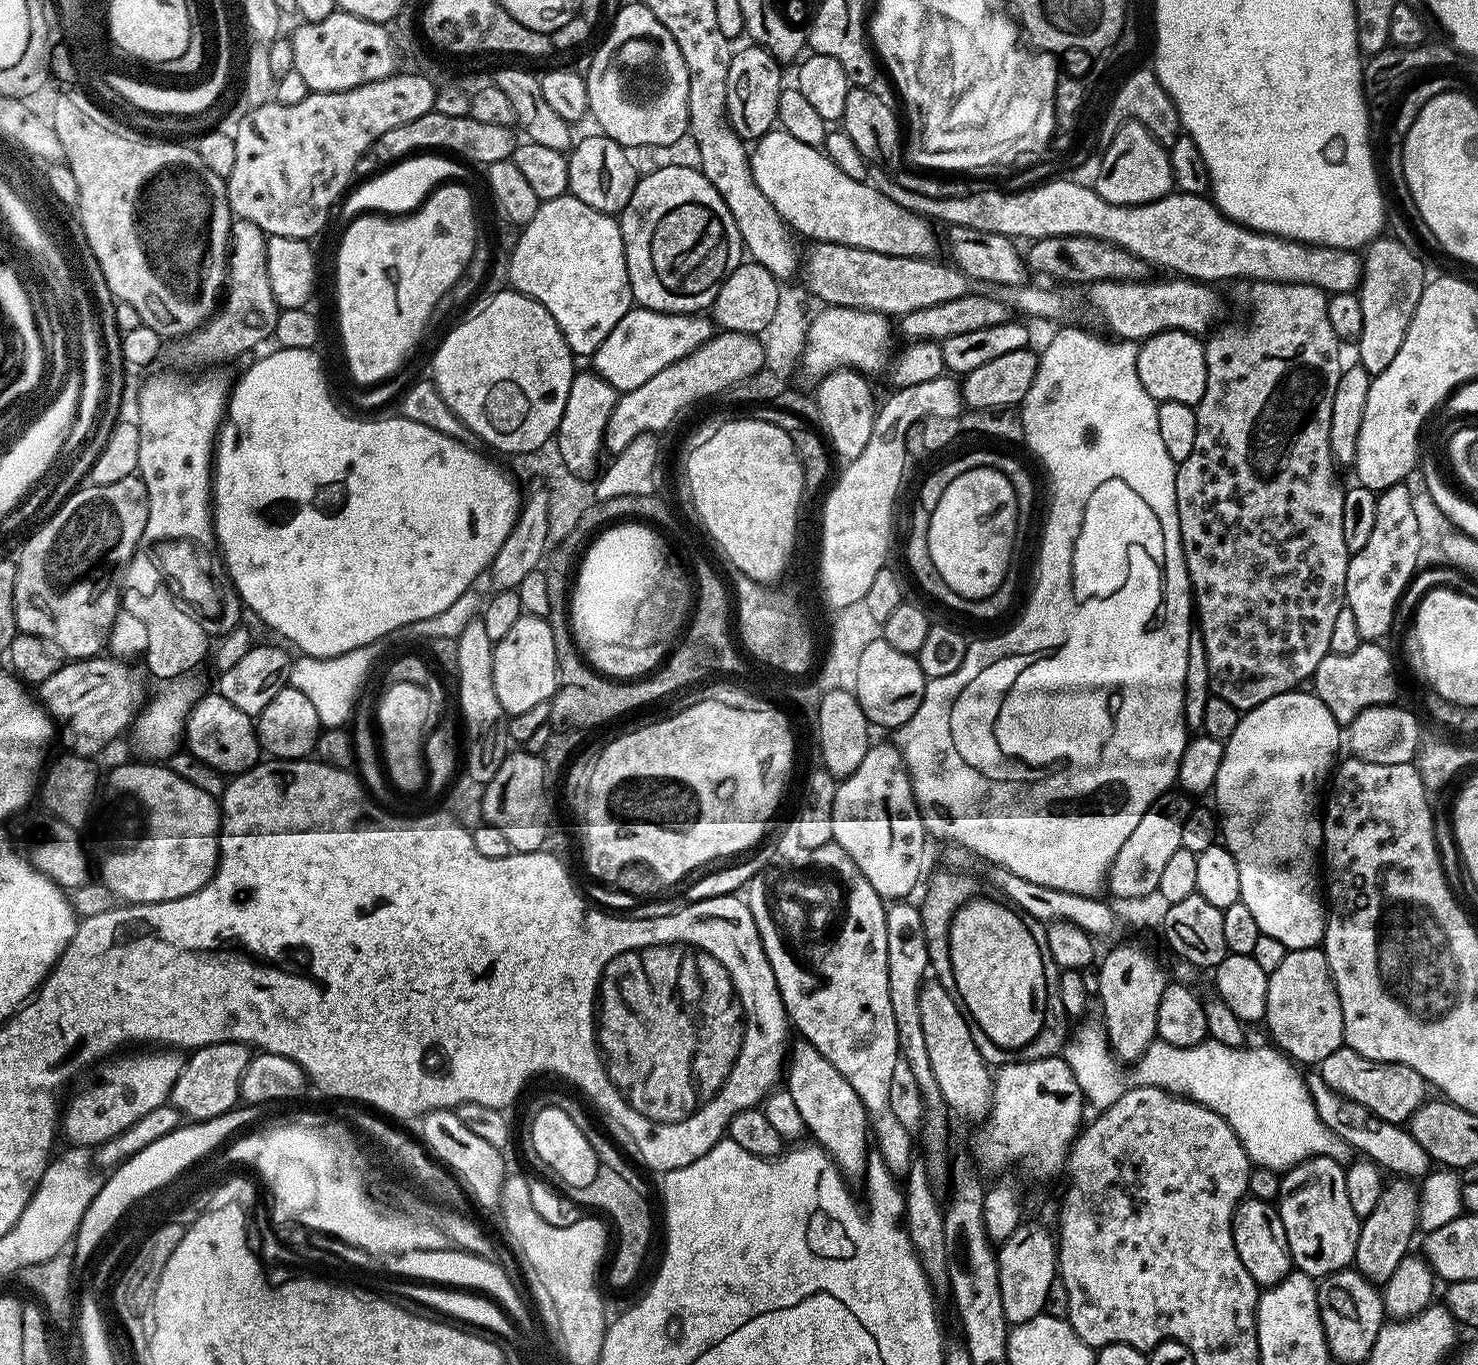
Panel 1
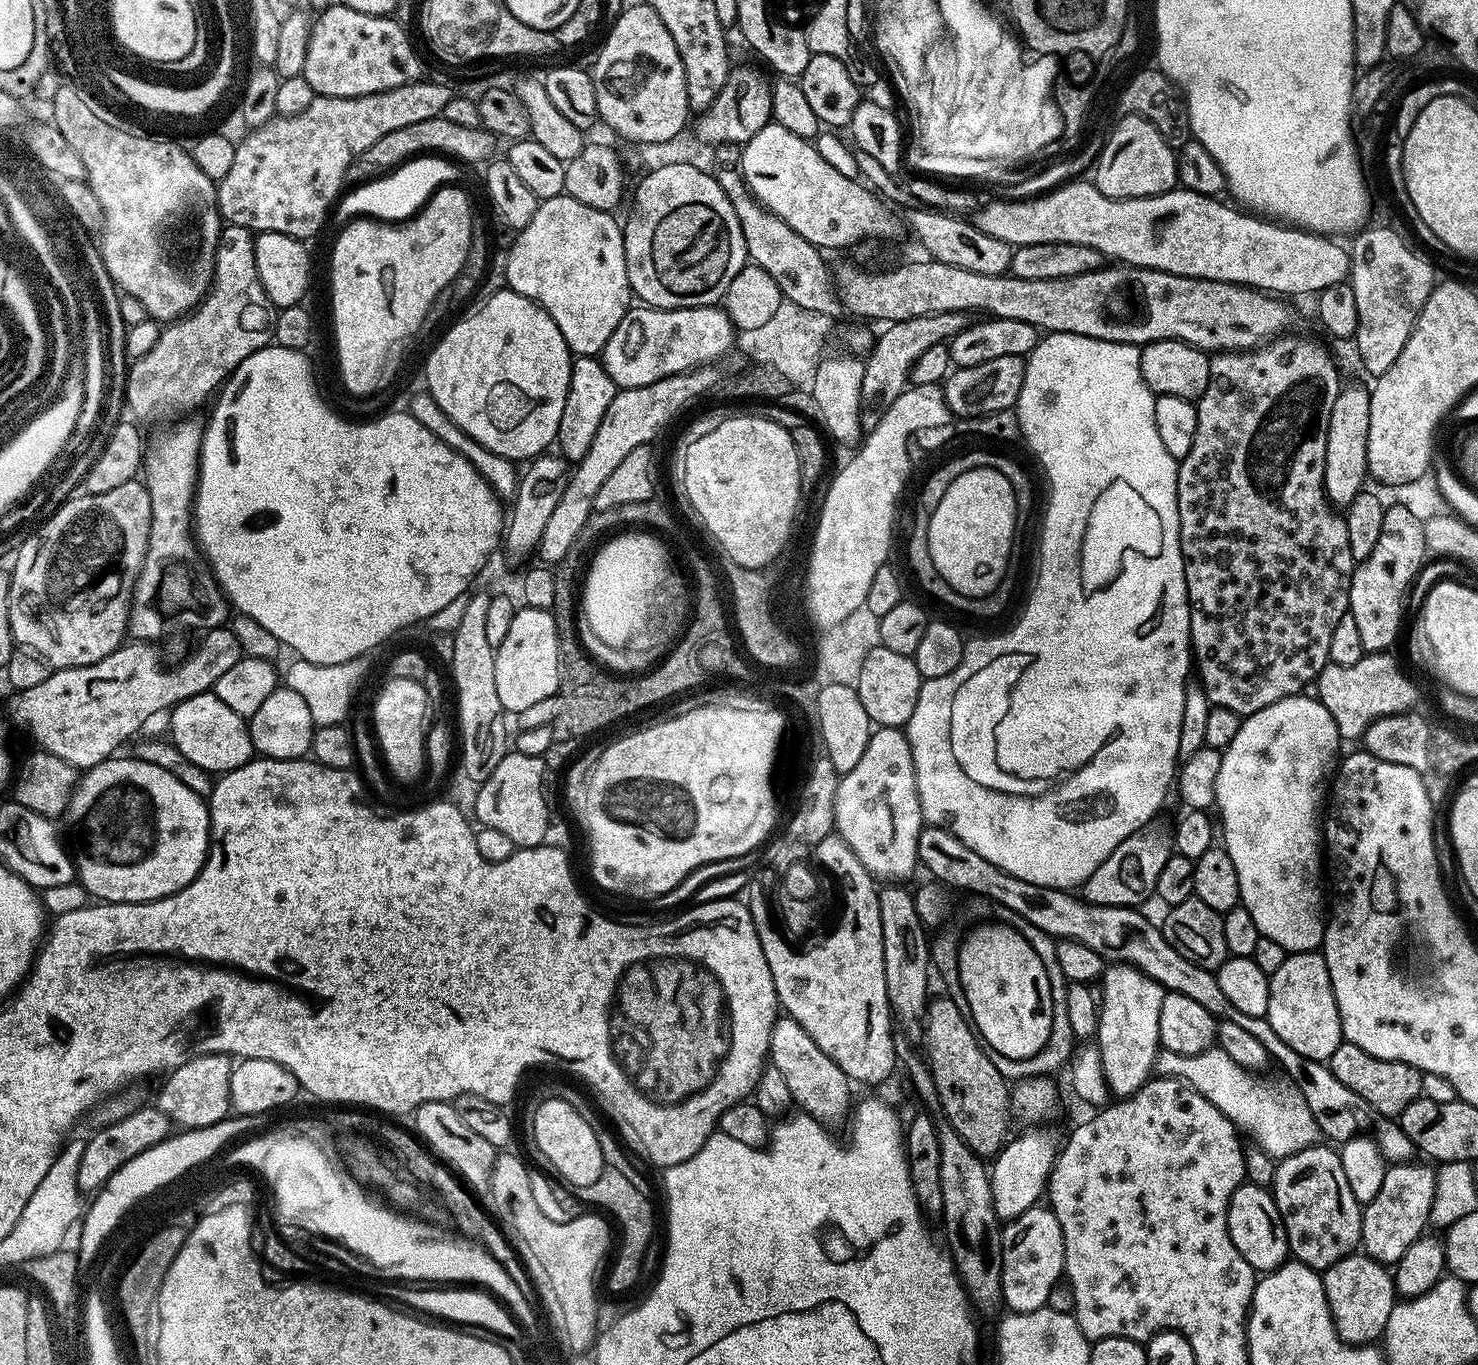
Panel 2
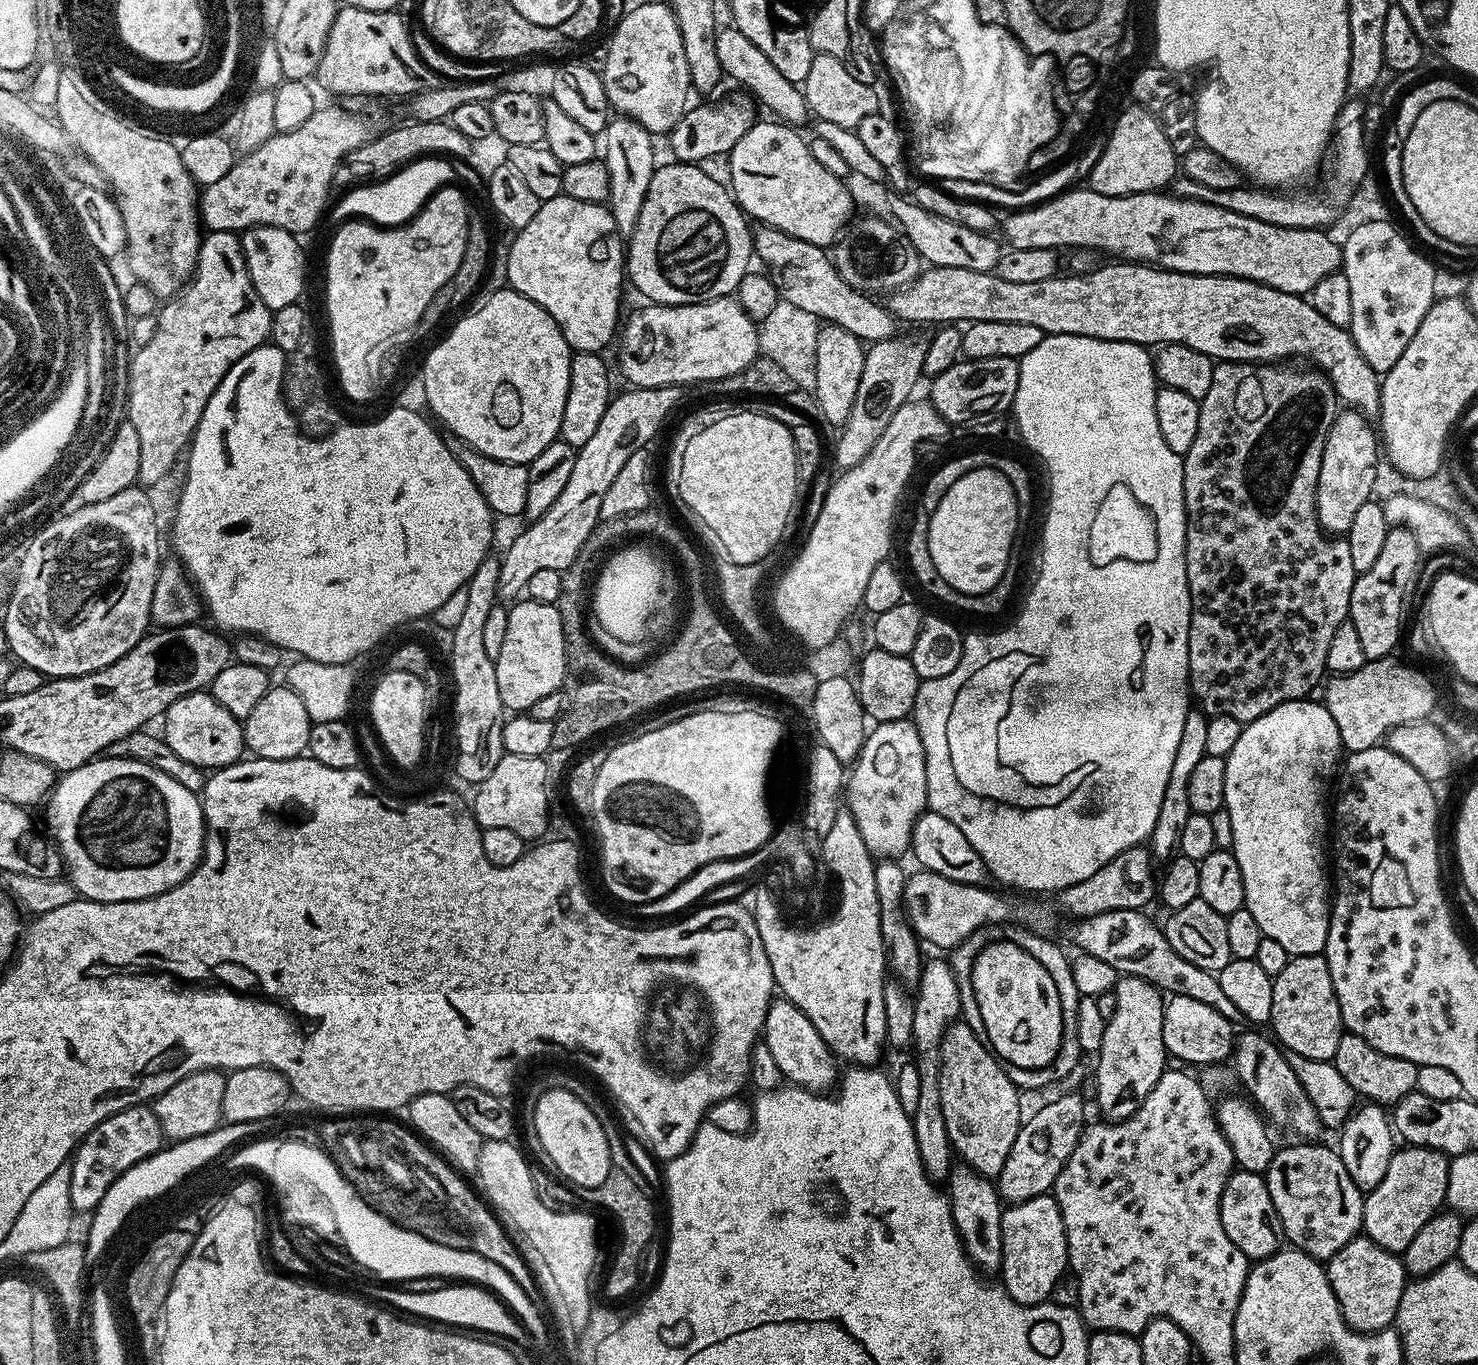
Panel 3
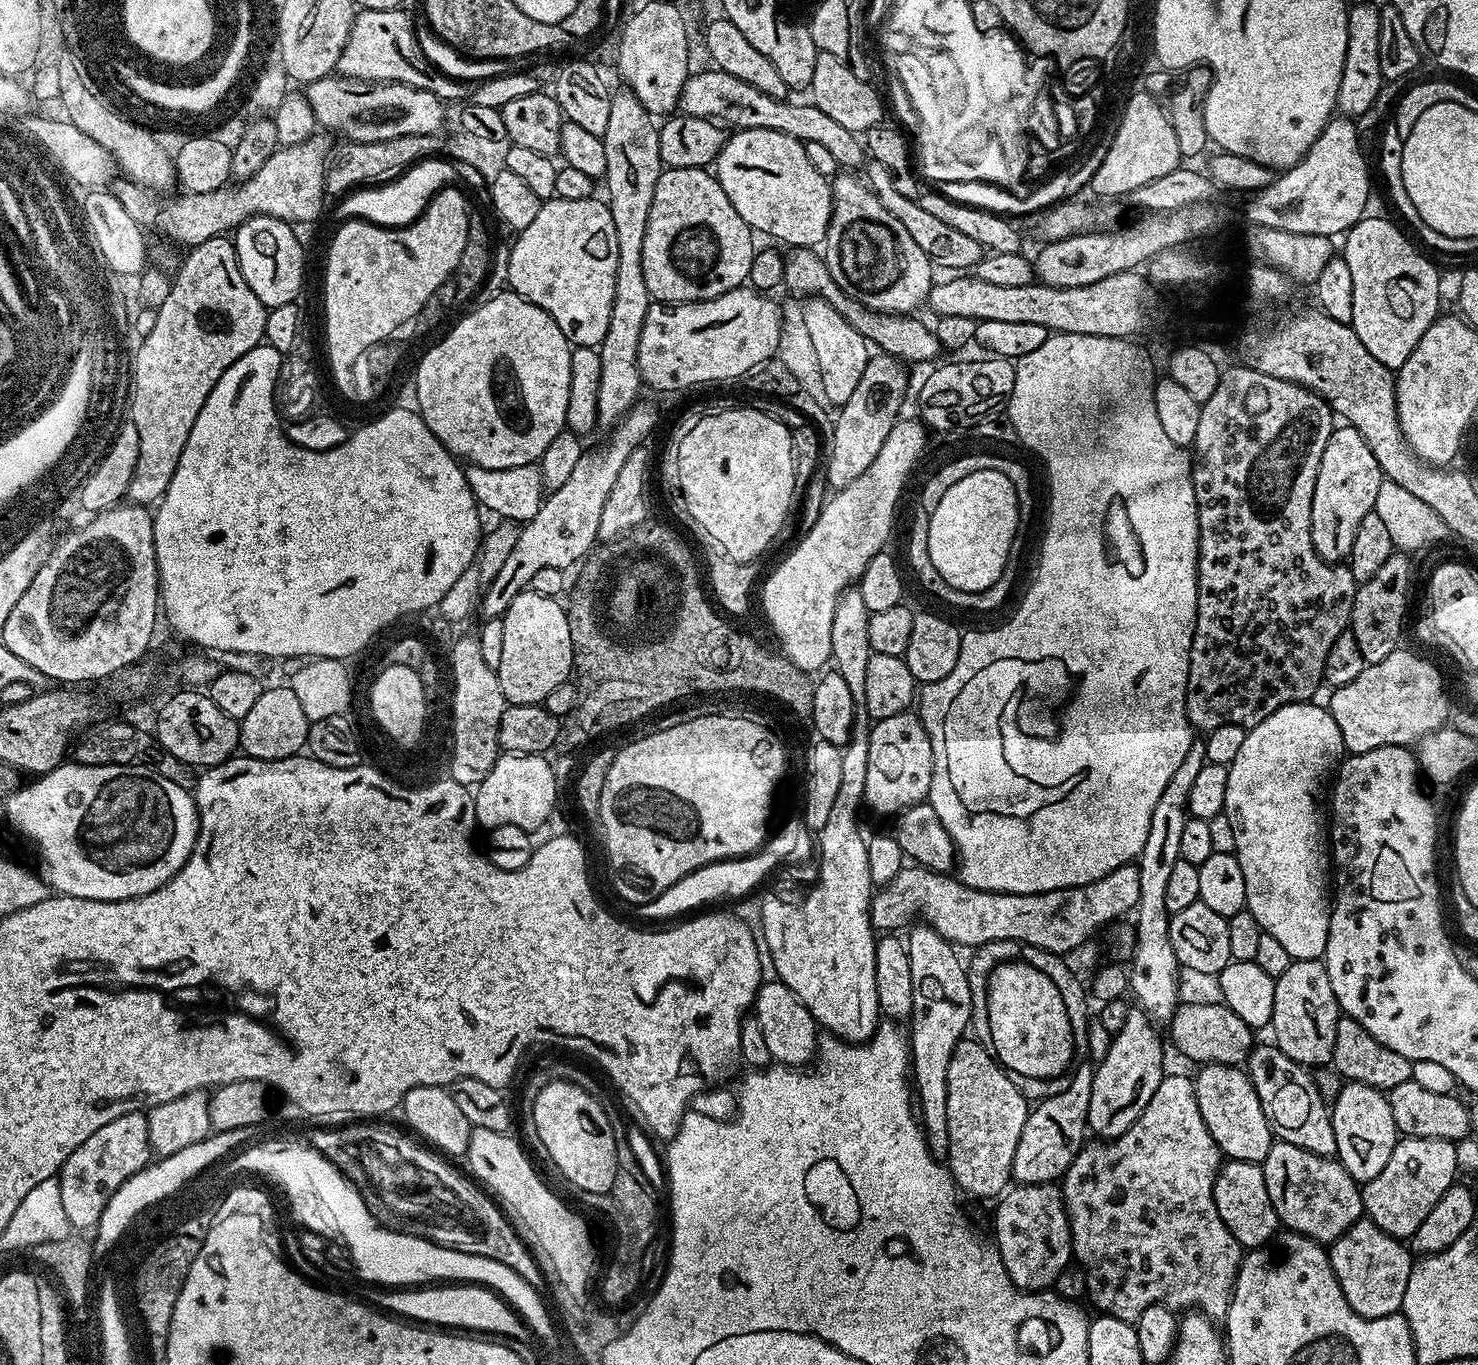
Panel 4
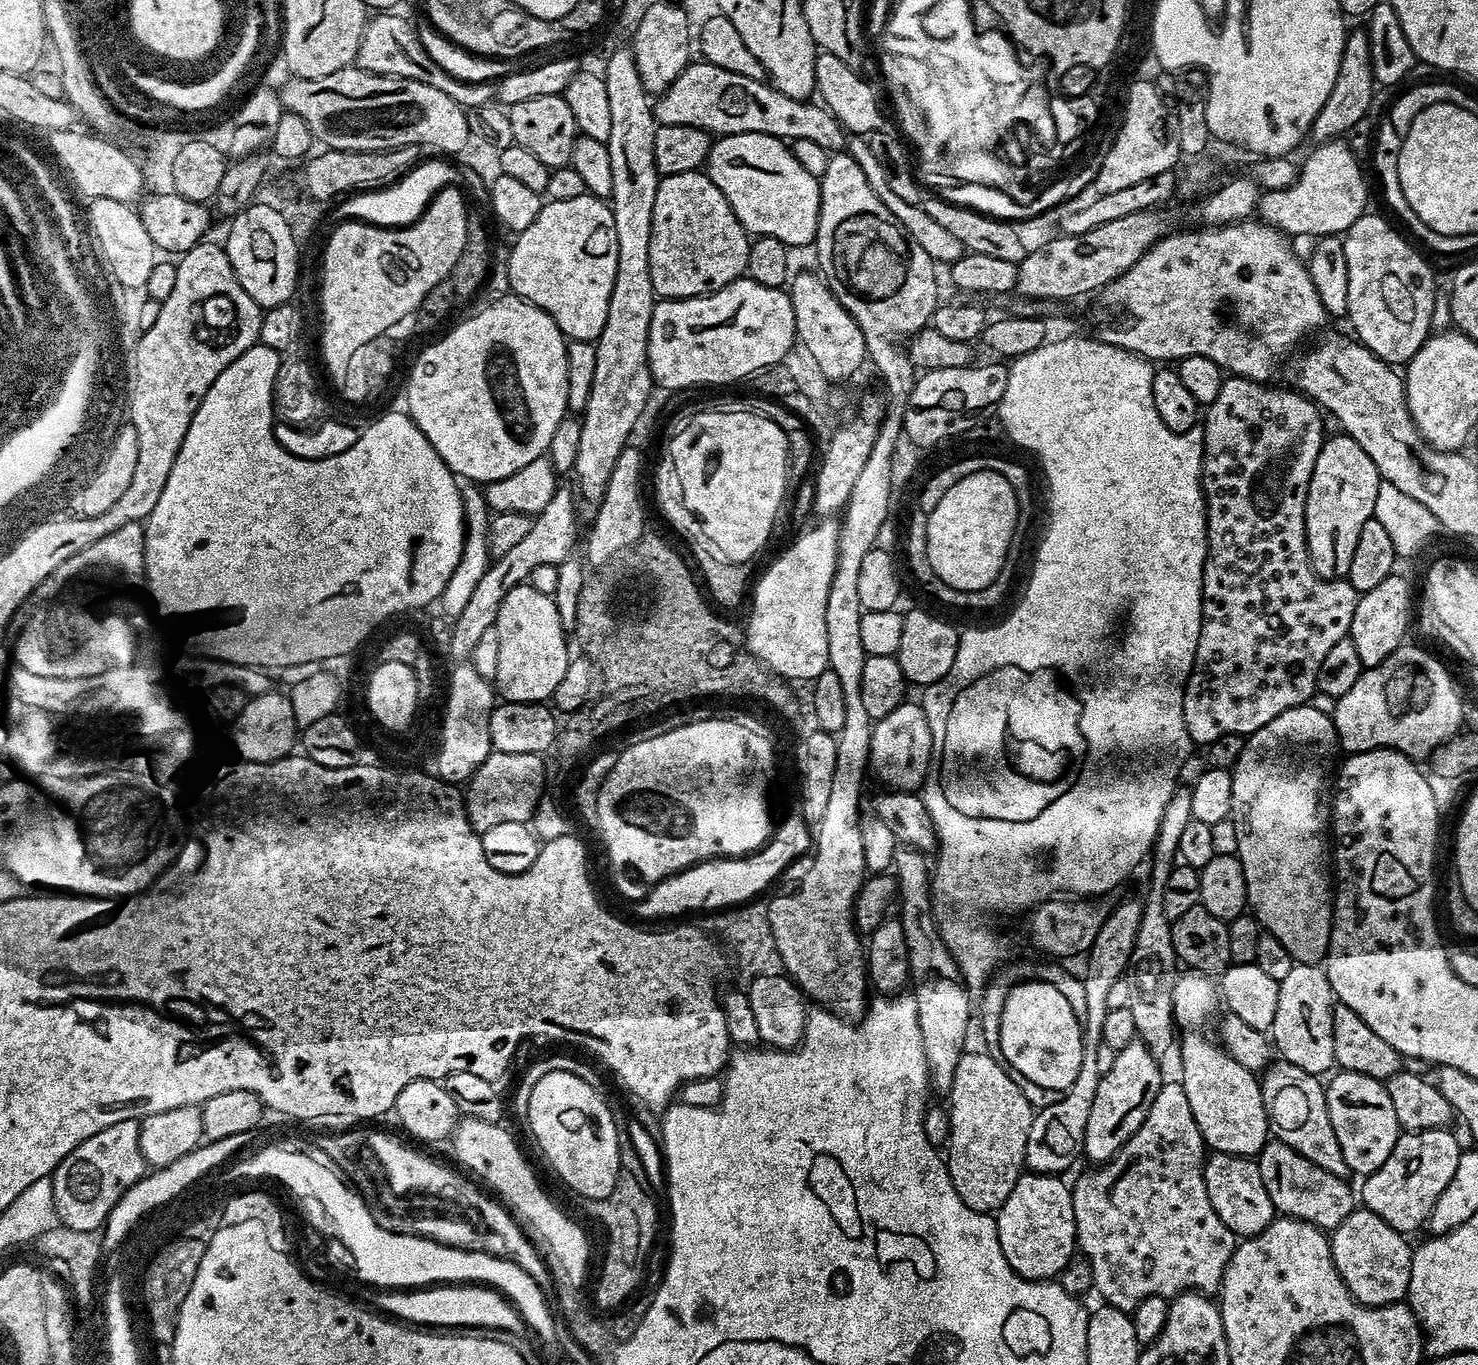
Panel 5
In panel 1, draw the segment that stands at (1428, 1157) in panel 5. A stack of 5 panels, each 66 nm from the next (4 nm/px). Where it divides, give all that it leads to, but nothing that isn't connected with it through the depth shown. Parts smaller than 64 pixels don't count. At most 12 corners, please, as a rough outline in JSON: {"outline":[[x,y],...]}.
{"outline":[[1392,1178],[1363,1217],[1357,1271],[1377,1286],[1409,1255],[1420,1193]]}

